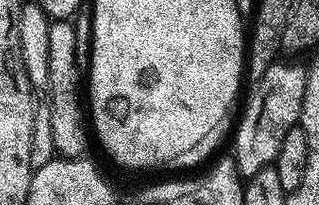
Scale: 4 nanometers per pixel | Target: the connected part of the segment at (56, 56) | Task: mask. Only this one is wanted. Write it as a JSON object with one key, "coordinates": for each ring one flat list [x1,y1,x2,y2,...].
{"coordinates":[[56,19,47,28,49,33,49,57,47,64,49,65,49,81,47,82,46,98,51,105,51,116,49,117,49,125,53,135,53,145,55,146,55,154,59,157,79,157,84,154,83,151,87,147,87,135,89,139,89,127,85,122,85,107,79,104,79,91,75,86,79,83,79,67,75,64,75,27,71,19]]}

